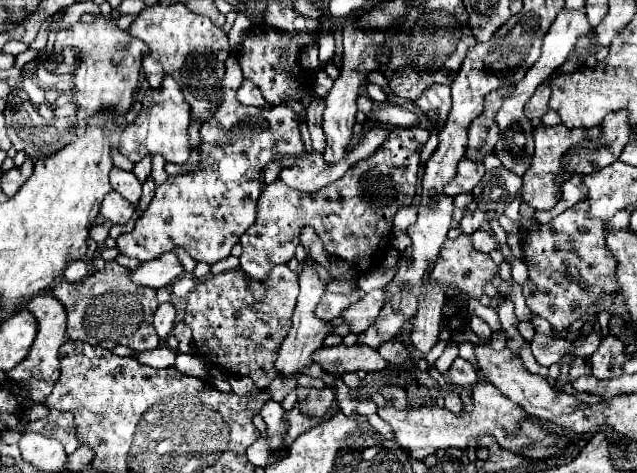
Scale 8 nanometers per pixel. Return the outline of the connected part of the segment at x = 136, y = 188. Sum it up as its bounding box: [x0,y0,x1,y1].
[111,167,141,203]

